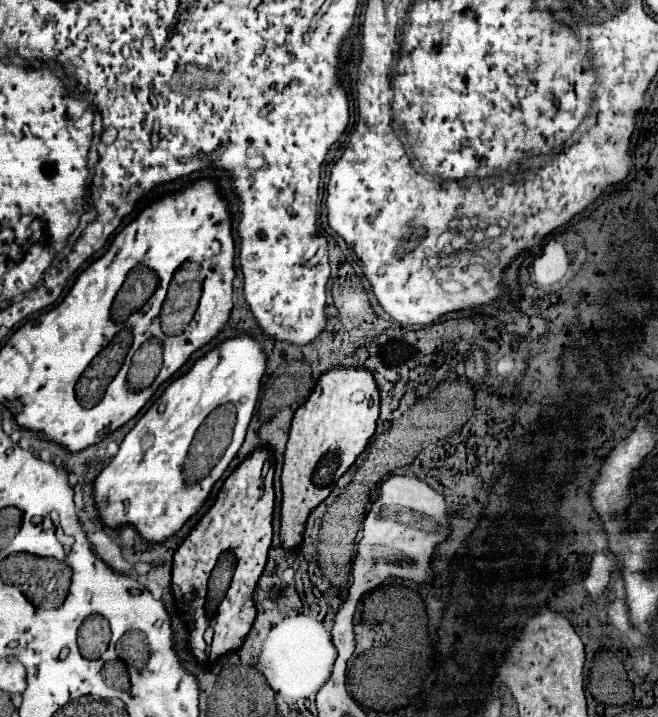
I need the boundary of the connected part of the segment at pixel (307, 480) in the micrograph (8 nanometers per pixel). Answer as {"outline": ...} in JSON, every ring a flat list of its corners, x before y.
{"outline":[[335,368,323,374,309,400,295,412,281,474,281,546,287,552,299,548,311,510,333,492,337,480,365,450,377,418,379,390,365,368]]}

